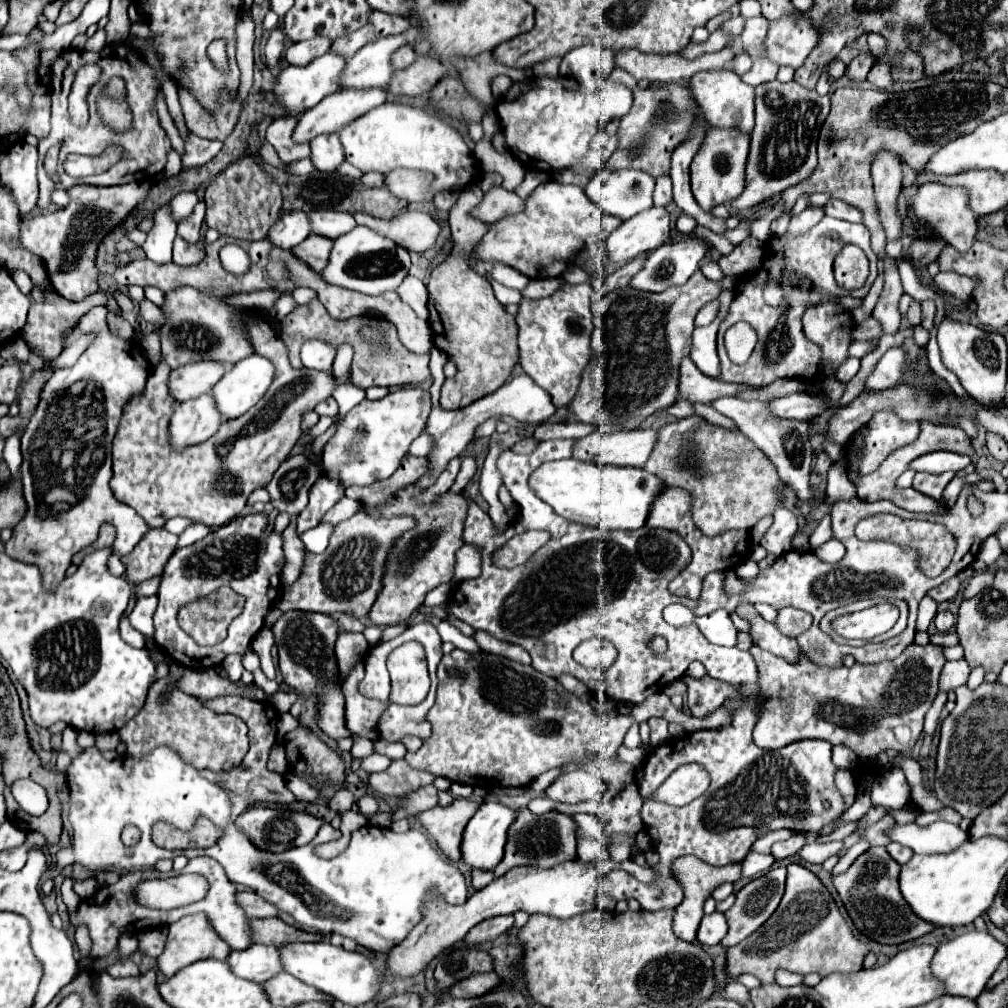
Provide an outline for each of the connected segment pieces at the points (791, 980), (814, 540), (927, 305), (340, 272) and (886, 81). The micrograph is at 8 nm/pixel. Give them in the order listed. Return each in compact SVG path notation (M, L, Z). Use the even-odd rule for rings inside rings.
M778 970L776 974L776 982L780 986L796 986L802 982L802 976L800 974L792 974L792 972L786 972L786 970Z
M828 512L816 526L816 530L810 536L810 548L818 548L820 544L828 542L832 538L831 512Z
M932 300L922 302L922 326L924 326L928 332L932 332L934 316L936 316L936 304L934 304Z
M356 226L348 234L342 234L334 240L334 248L330 252L330 264L322 270L322 278L334 286L342 286L348 290L364 292L364 294L382 294L388 290L396 290L400 282L408 276L410 270L410 252L392 242L386 236L370 230L368 226Z
M876 62L870 70L870 82L876 86L876 88L890 88L894 82L892 82L892 76L890 76L890 66L886 62Z

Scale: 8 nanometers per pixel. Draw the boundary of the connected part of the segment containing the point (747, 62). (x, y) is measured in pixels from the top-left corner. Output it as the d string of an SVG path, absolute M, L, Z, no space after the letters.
M740 54L740 56L736 56L736 58L734 58L732 70L734 70L738 76L742 76L744 72L748 72L750 68L752 68L752 58L750 58L748 54Z

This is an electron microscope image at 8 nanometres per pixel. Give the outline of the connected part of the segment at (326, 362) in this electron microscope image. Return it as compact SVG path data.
M310 340L302 346L302 364L314 370L332 370L334 356L336 348L328 346L328 342Z

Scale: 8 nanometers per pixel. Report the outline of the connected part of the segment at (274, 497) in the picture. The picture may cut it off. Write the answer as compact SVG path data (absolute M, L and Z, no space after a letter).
M306 454L286 458L266 486L272 506L290 516L300 514L308 504L308 490L320 474L320 466Z

